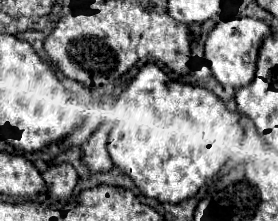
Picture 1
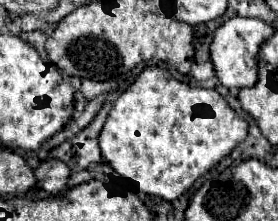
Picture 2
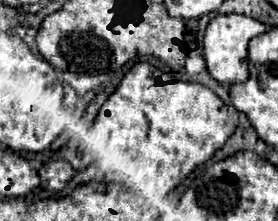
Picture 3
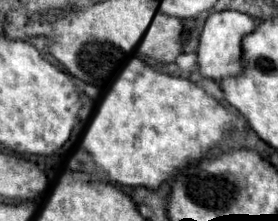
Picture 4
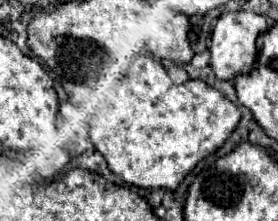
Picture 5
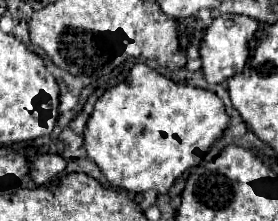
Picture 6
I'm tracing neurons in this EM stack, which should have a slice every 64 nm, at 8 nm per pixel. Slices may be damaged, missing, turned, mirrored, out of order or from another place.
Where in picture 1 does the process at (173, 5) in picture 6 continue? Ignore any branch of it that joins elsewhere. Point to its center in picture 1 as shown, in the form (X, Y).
(198, 3)

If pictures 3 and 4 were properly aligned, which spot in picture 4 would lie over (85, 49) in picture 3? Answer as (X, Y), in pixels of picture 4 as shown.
(106, 61)

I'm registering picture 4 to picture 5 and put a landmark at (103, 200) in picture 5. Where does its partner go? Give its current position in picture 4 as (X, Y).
(86, 198)

